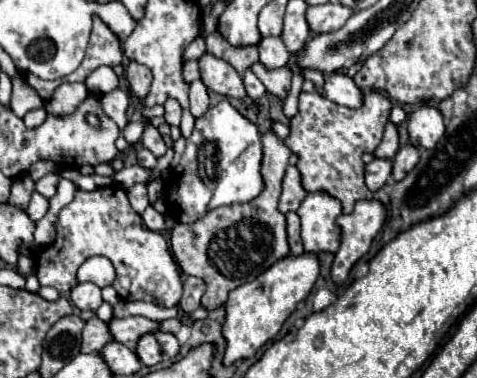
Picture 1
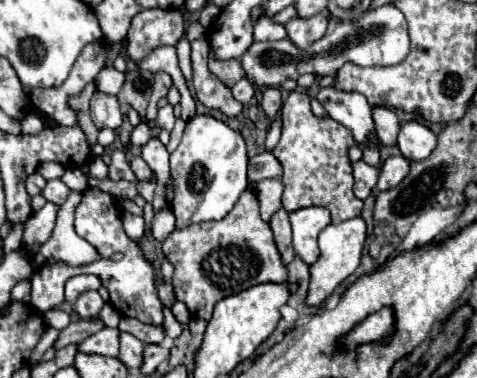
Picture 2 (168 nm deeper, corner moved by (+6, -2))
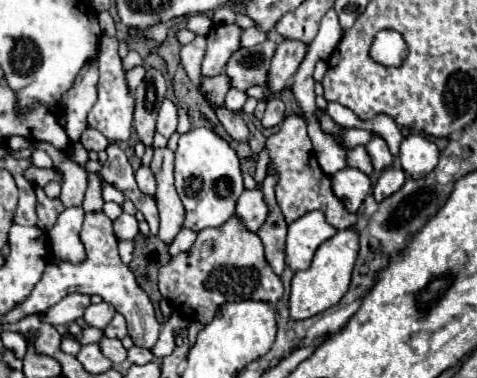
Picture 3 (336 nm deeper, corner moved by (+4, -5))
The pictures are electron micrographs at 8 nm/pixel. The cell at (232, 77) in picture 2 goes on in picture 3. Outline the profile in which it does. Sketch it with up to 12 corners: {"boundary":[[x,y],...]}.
{"boundary":[[226,74],[202,78],[208,98],[224,104],[232,88]]}

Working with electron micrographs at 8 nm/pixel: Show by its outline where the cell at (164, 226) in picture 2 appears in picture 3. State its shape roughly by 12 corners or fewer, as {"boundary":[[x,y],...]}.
{"boundary":[[182,228],[168,248],[170,256],[188,251],[196,232]]}

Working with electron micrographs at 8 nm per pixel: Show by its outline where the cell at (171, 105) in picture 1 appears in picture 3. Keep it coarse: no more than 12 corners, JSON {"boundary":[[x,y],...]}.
{"boundary":[[164,100],[156,130],[170,138],[178,124],[176,106]]}

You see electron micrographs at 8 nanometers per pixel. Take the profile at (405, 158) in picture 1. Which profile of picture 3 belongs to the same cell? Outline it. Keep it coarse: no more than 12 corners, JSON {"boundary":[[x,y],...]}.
{"boundary":[[386,168],[380,174],[374,192],[382,202],[406,180],[402,168]]}

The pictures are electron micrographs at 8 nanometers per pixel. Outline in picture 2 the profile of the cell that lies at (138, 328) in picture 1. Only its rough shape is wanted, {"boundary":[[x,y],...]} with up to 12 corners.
{"boundary":[[104,327],[78,345],[88,355],[118,357],[118,329]]}

